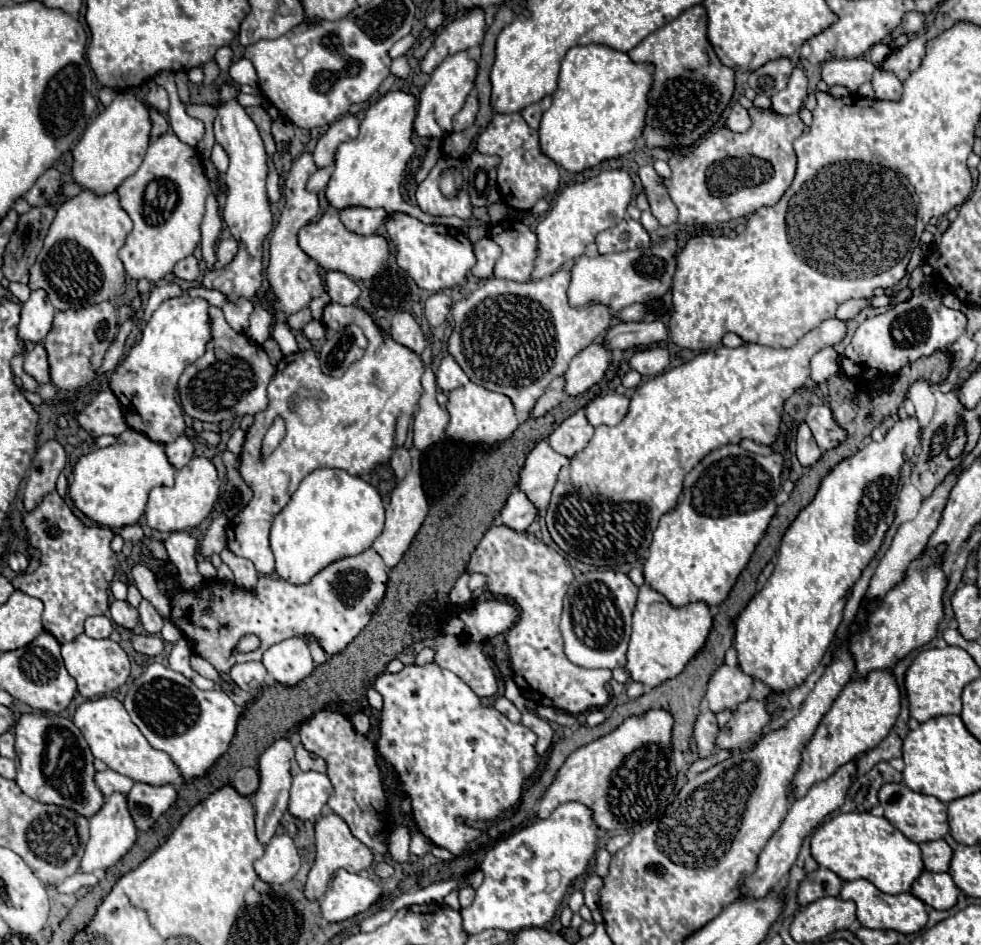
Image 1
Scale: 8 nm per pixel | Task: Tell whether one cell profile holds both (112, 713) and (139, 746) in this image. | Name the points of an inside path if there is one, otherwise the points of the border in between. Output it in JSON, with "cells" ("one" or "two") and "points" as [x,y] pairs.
{"cells":"one","points":[[142,742]]}

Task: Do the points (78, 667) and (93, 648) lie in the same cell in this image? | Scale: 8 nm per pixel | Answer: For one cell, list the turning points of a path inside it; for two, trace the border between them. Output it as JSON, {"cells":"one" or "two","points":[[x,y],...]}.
{"cells":"one","points":[[81,668],[97,655]]}

